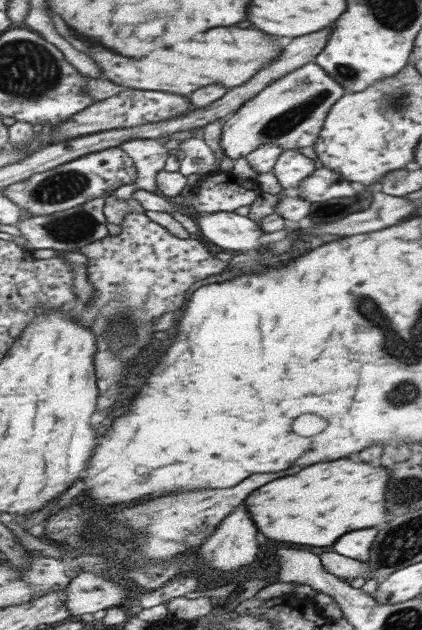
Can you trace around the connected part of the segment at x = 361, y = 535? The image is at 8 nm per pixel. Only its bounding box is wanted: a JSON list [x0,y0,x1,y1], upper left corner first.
[333,528,380,566]

